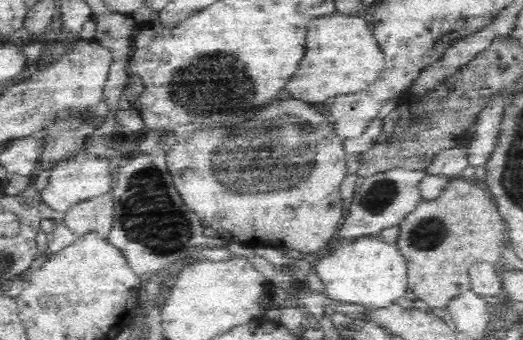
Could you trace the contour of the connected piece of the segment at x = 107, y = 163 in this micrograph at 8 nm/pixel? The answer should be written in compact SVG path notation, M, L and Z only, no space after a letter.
M77 153L62 160L49 171L48 184L42 189L39 201L43 201L54 211L66 213L72 205L104 195L115 184L115 164L111 156L97 156L90 153Z

